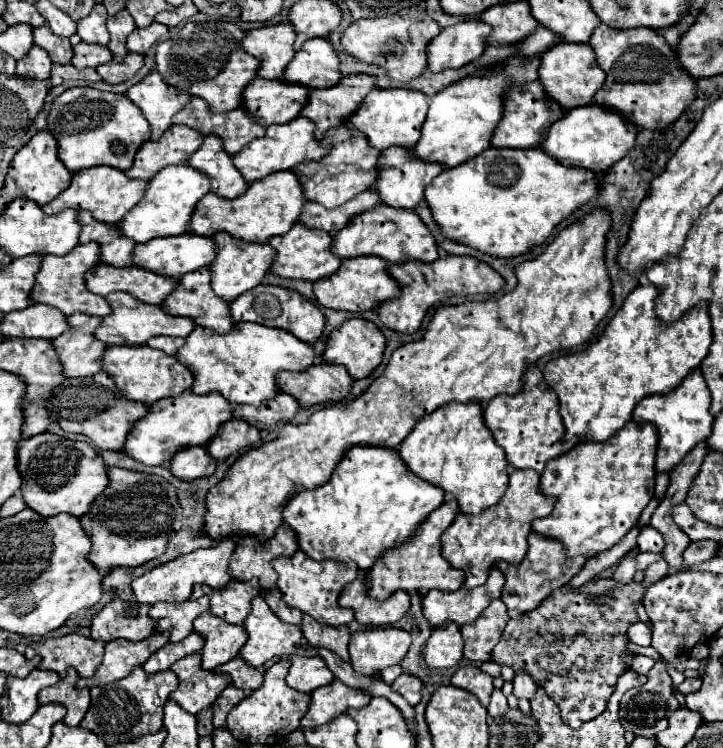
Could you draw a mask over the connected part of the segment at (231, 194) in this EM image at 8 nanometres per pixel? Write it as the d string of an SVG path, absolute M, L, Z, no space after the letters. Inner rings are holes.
M204 136L204 144L190 156L188 164L208 176L212 194L220 198L236 198L248 188L242 174L232 166L232 158L222 150L222 140L218 136Z

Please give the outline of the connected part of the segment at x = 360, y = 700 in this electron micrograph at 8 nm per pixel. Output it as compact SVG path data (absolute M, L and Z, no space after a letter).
M334 680L332 684L312 692L312 704L302 718L302 728L326 724L344 714L348 708L364 708L370 698L372 696L368 692L350 688L342 680Z

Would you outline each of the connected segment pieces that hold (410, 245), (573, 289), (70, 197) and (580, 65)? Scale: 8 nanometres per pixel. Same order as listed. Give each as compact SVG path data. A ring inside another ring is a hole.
M378 204L376 208L354 216L332 240L332 252L344 258L356 256L378 256L390 264L400 264L408 260L436 260L438 246L430 236L428 228L412 210L404 208L388 208L386 204Z
M594 208L572 226L560 230L560 234L548 244L548 248L534 260L516 266L516 288L498 300L488 302L464 302L458 306L440 306L430 320L424 338L400 346L384 374L376 378L358 398L346 406L328 406L310 416L306 424L286 424L278 432L278 438L258 448L244 452L220 480L208 492L208 512L204 532L208 536L226 538L228 532L240 536L256 536L258 540L270 540L276 528L282 524L282 508L296 492L314 490L326 484L336 470L336 464L344 458L344 452L356 444L362 446L390 446L396 448L424 416L448 404L452 400L492 400L498 394L518 394L522 390L522 376L528 364L540 360L544 354L566 350L588 342L598 322L612 306L612 282L606 270L606 234L612 226L612 216L606 208Z
M96 166L88 170L80 170L72 174L72 184L56 196L52 202L42 206L44 214L58 214L62 210L88 210L92 216L104 224L118 224L130 210L132 206L138 204L138 200L146 192L146 182L144 180L130 180L122 170L110 168L110 166Z
M556 44L540 56L540 74L538 80L544 84L544 90L556 104L564 110L572 110L578 106L588 106L594 100L594 94L604 84L604 72L596 64L594 50L590 44Z

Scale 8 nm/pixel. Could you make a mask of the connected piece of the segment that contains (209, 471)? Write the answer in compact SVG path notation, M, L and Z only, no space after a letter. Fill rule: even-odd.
M204 446L184 448L170 462L170 472L184 482L212 476L214 470L216 470L216 460L206 452Z

